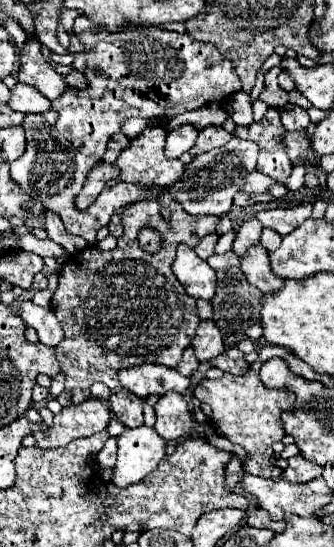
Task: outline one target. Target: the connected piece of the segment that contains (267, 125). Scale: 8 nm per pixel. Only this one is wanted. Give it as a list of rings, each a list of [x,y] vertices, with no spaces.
[[[268,108],[260,122],[252,122],[250,126],[236,126],[234,130],[234,136],[254,140],[260,146],[256,170],[274,178],[276,182],[284,182],[292,170],[292,162],[282,142],[284,134],[286,128],[280,122],[278,108]]]

